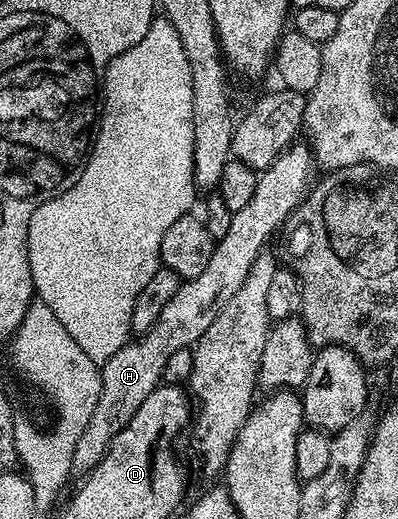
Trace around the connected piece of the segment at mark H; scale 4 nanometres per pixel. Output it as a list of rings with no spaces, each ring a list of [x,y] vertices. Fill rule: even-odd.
[[[292,143],[270,166],[259,172],[257,190],[253,190],[253,198],[243,207],[231,214],[229,234],[216,240],[213,258],[209,258],[209,266],[197,274],[197,278],[183,280],[177,294],[169,298],[157,322],[148,332],[132,339],[113,358],[109,358],[101,366],[101,394],[97,406],[89,418],[85,430],[77,440],[73,450],[72,471],[79,476],[87,475],[100,464],[113,438],[132,420],[141,403],[158,388],[163,380],[165,362],[177,350],[191,348],[213,326],[213,318],[241,290],[245,278],[249,278],[249,270],[253,270],[253,262],[268,247],[267,239],[282,226],[288,223],[287,215],[294,213],[303,203],[313,181],[316,179],[317,165],[314,155],[306,143]]]

